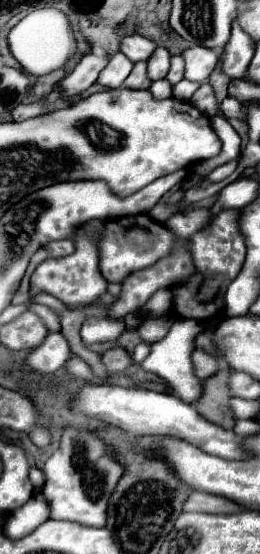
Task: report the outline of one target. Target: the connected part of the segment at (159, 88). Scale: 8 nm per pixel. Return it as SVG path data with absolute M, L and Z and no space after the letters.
M159 79L159 81L155 81L155 83L149 87L149 91L153 93L155 99L171 97L171 83L169 83L167 79Z

